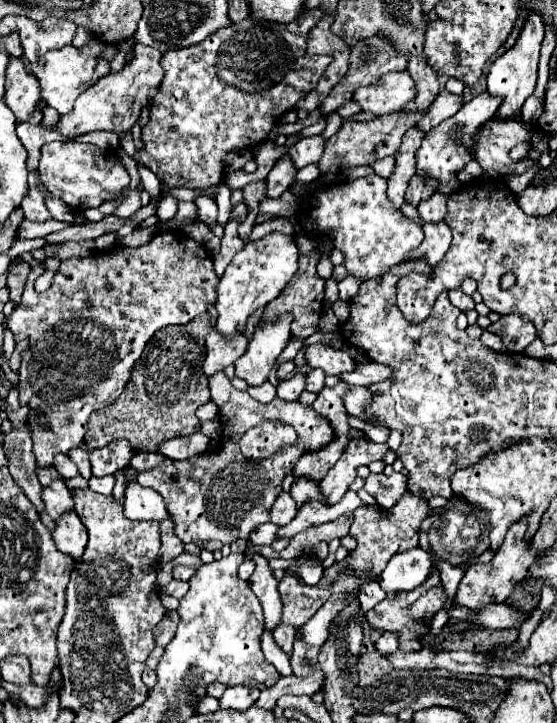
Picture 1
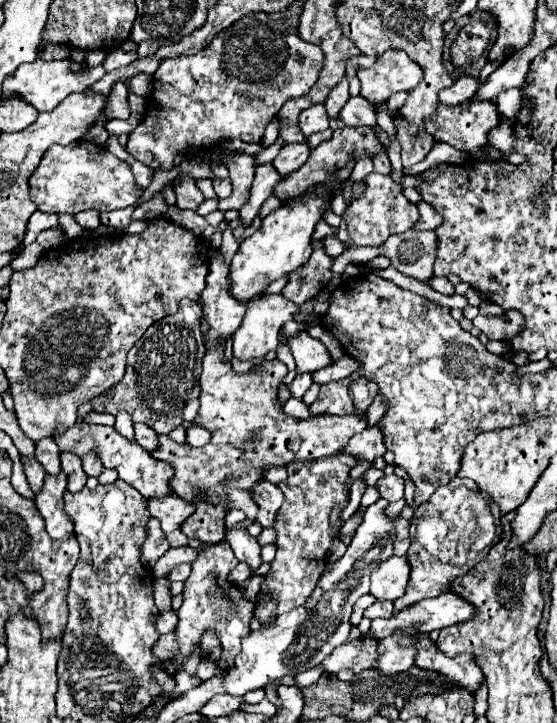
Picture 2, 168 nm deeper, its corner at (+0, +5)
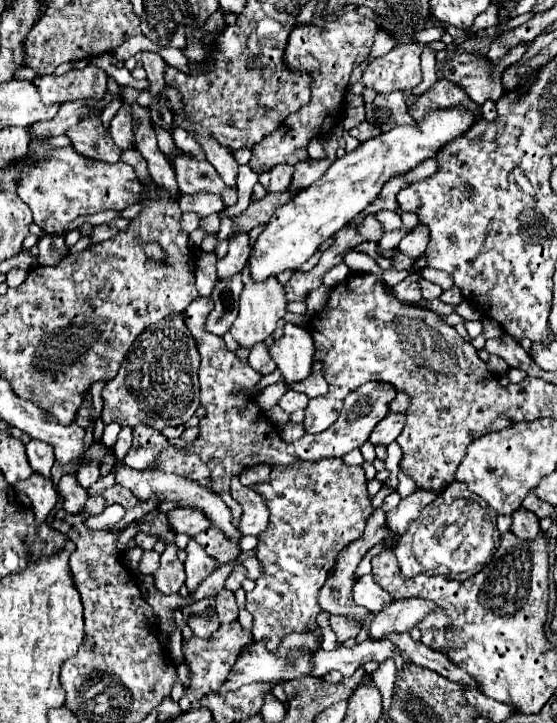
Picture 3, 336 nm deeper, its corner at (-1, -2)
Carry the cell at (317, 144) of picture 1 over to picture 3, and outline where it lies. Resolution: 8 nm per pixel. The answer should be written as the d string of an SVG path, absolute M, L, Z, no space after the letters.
M278 165L278 167L272 167L270 171L262 173L260 175L260 183L266 187L266 191L284 191L290 181L292 181L292 175L294 175L294 167L290 165Z

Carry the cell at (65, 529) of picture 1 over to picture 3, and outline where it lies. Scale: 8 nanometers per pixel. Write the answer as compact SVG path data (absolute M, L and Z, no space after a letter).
M34 473L30 479L20 481L14 485L16 491L22 491L32 501L32 511L38 519L38 523L46 523L50 511L58 505L58 489L54 487L52 479L46 479L38 473Z

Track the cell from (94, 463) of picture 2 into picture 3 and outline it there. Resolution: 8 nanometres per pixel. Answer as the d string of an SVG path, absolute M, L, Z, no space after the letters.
M92 461L88 467L84 467L84 469L78 469L78 473L76 473L76 479L78 479L78 483L82 485L82 487L90 487L92 483L96 483L98 481L98 477L100 477L100 471L98 471L98 463L96 461Z

